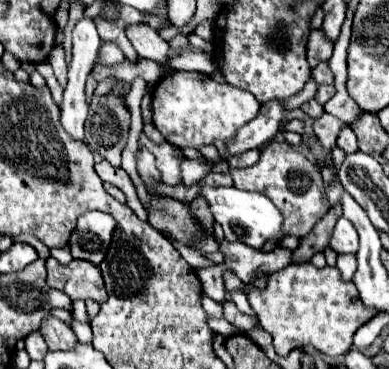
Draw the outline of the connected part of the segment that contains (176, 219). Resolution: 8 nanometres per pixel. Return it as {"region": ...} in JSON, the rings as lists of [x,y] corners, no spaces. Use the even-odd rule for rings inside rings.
{"region":[[[153,191],[151,195],[151,207],[149,207],[149,223],[159,229],[159,231],[169,231],[171,237],[183,241],[189,247],[195,247],[199,253],[213,253],[219,251],[219,243],[213,239],[213,235],[203,235],[201,231],[193,225],[193,217],[189,213],[189,205],[179,203],[177,199],[171,197],[161,197]],[[197,241],[197,245],[193,245]]]}

